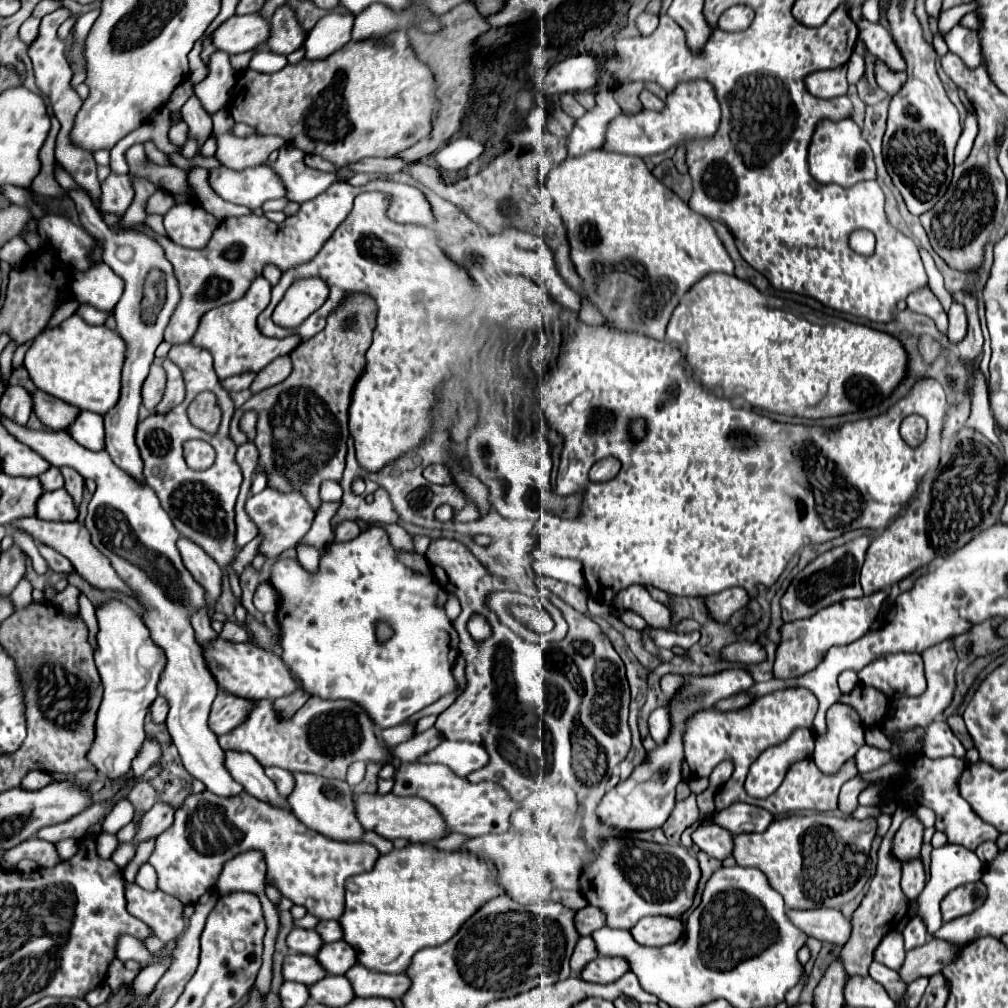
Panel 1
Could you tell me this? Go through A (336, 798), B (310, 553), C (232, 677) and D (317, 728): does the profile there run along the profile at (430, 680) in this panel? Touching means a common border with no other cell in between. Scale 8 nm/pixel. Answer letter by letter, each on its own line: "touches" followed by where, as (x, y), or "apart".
A: apart
B: touches (309, 569)
C: touches (292, 672)
D: touches (352, 701)

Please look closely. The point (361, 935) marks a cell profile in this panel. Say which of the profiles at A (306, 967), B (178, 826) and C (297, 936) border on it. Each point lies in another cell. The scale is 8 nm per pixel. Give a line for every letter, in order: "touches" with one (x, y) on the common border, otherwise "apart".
A: apart
B: touches (351, 877)
C: apart

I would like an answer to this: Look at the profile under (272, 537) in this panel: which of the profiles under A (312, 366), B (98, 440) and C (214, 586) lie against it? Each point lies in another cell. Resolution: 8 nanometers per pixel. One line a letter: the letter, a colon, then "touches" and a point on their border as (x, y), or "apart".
A: touches (298, 491)
B: apart
C: apart

